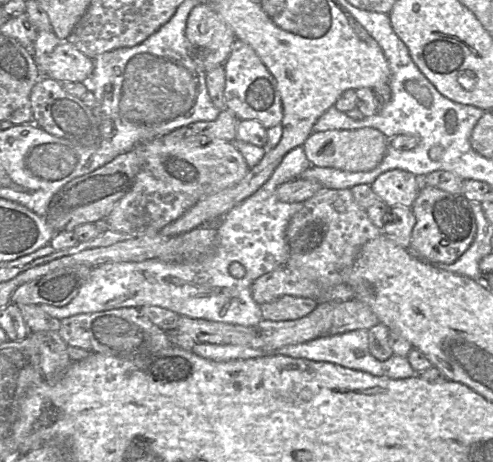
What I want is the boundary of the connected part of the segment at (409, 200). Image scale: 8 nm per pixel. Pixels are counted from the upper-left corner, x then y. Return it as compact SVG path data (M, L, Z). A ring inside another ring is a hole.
M393 169L379 175L370 186L389 208L411 208L421 190L422 180L407 171Z

